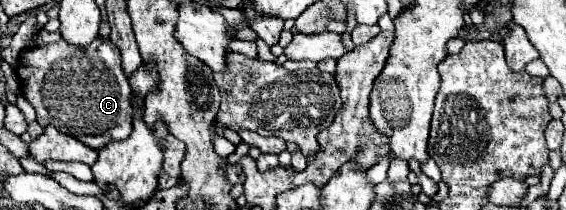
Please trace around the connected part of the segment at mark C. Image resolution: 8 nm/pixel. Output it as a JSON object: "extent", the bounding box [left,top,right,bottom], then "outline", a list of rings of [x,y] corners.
{"extent":[18,38,134,150],"outline":[[[96,38],[88,48],[76,48],[68,42],[60,40],[48,46],[36,46],[24,52],[24,56],[18,60],[18,78],[20,78],[20,90],[24,98],[34,106],[36,110],[36,122],[44,128],[48,124],[56,126],[60,132],[74,136],[82,144],[100,150],[112,140],[124,140],[132,132],[132,118],[134,110],[130,104],[132,88],[128,84],[128,78],[122,74],[118,48],[112,46],[110,40]]]}

